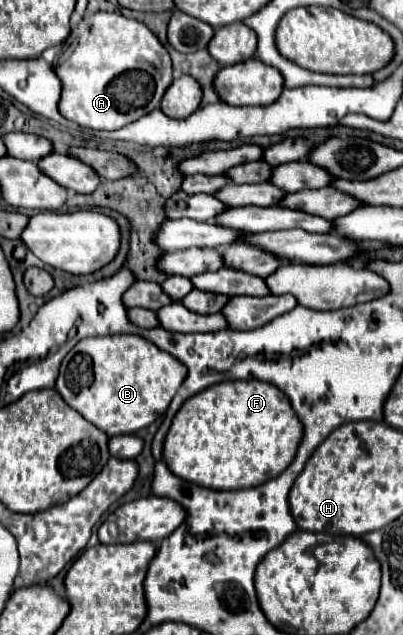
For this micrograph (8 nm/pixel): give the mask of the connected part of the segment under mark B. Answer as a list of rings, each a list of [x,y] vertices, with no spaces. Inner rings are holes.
[[[132,334],[88,338],[62,360],[56,390],[68,406],[110,436],[134,434],[166,412],[184,382],[186,366],[172,354]]]

